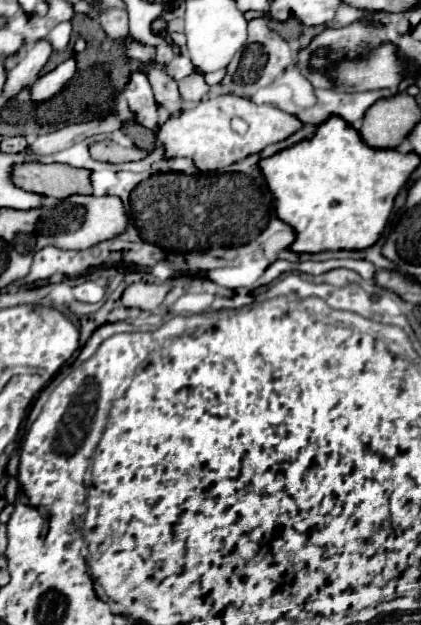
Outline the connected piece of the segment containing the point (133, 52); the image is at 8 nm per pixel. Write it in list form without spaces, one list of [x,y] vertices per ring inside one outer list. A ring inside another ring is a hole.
[[[131,36],[125,38],[125,46],[123,46],[123,52],[125,52],[125,58],[147,58],[147,56],[155,56],[155,48],[153,46],[147,46],[143,42],[137,42],[133,40]]]

